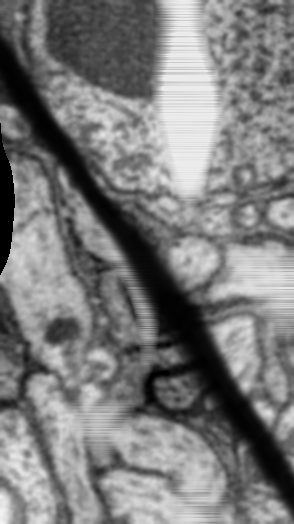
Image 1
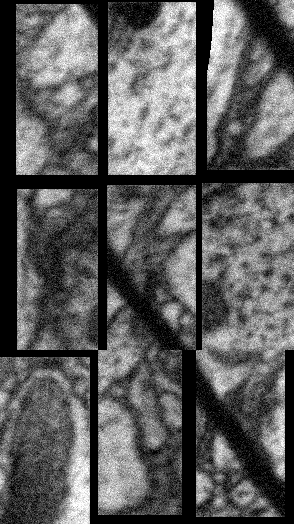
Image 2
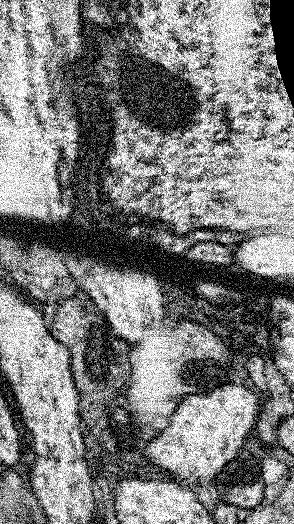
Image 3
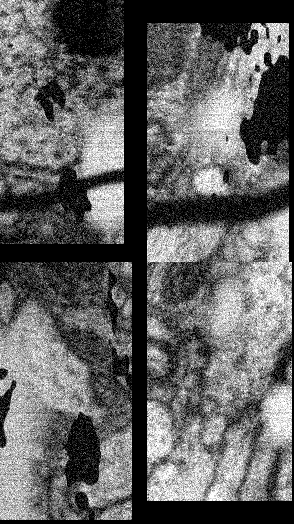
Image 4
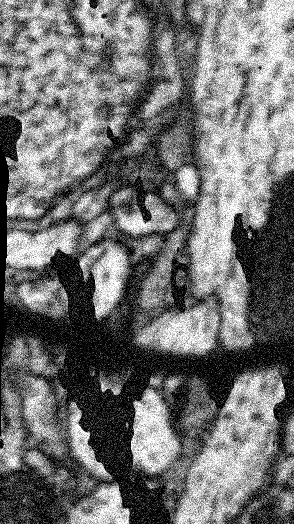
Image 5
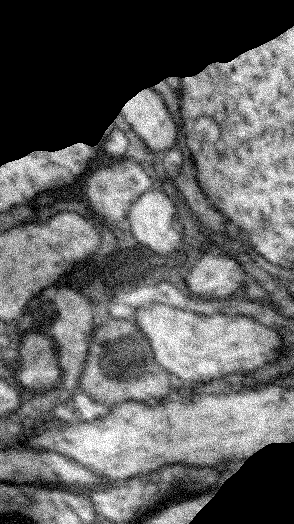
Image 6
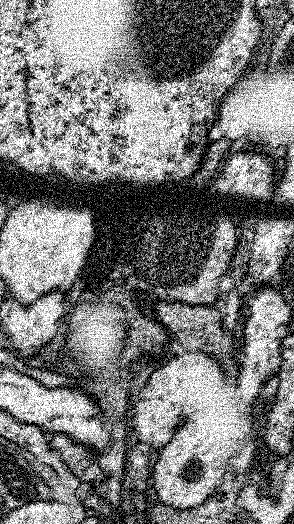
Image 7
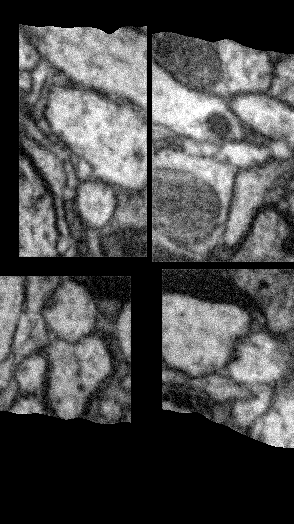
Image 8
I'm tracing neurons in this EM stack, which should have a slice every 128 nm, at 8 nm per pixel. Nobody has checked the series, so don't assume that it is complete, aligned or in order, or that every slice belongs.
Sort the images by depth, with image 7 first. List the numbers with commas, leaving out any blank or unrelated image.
7, 8, 1, 6, 4, 3, 2, 5

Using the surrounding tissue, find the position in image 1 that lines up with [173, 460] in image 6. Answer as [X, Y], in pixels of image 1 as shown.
[18, 331]

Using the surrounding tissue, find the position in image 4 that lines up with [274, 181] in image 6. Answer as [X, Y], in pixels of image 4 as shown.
[73, 99]

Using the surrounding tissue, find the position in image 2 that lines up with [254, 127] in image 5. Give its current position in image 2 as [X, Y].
[179, 65]

